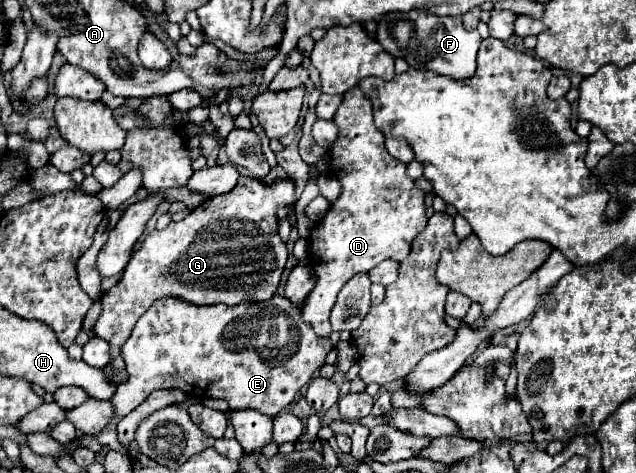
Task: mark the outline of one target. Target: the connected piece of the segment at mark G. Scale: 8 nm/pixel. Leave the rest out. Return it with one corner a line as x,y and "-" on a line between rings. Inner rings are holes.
242,175
232,191
208,197
186,219
172,221
162,231
154,229
132,253
120,281
102,293
102,313
94,333
112,347
122,347
138,317
160,297
180,297
192,305
238,305
270,299
288,259
286,245
278,235
276,211
296,201
296,179
264,183

